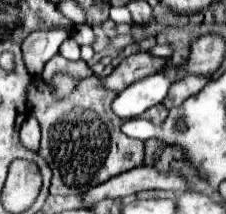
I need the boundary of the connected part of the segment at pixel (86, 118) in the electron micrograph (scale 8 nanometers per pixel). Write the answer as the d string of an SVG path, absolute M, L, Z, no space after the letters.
M94 76L82 80L64 100L56 100L42 78L32 78L32 86L28 86L28 108L42 128L38 154L52 168L50 194L80 194L90 186L98 186L112 176L140 166L144 160L144 144L122 134L120 126L124 120L110 108L114 92L102 88L98 82L100 78Z

